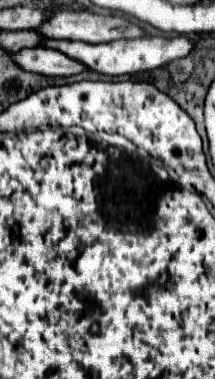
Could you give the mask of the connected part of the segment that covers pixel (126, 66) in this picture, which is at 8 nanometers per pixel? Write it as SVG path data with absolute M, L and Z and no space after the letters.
M185 35L181 37L173 37L173 39L165 39L165 37L141 37L141 39L117 39L113 43L83 43L83 41L69 41L69 39L47 39L43 41L41 47L51 47L51 49L59 49L63 53L69 53L69 57L75 57L77 61L83 61L91 71L99 71L105 75L133 75L133 73L141 73L141 71L151 71L151 69L159 69L175 59L187 57L195 43L191 39L187 39Z

